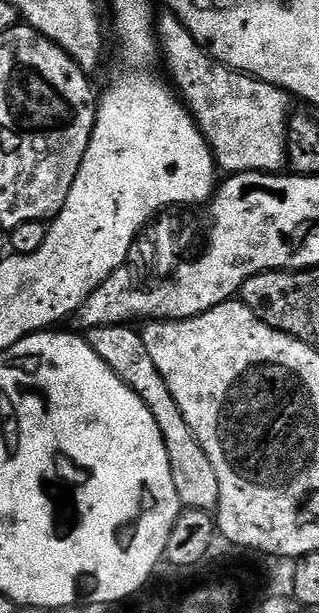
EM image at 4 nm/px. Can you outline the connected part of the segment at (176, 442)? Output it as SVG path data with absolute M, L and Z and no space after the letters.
M111 324L87 329L86 339L89 346L142 398L146 410L154 414L154 422L158 422L158 430L166 442L166 454L170 458L170 474L174 474L174 490L178 490L178 498L185 509L193 512L215 513L218 506L218 474L214 474L214 466L210 466L210 458L202 450L202 446L194 438L190 426L186 426L186 418L182 418L182 410L178 410L178 402L174 402L174 394L170 394L170 386L158 374L158 366L150 359L146 350L146 342L142 342L139 331L128 324Z

